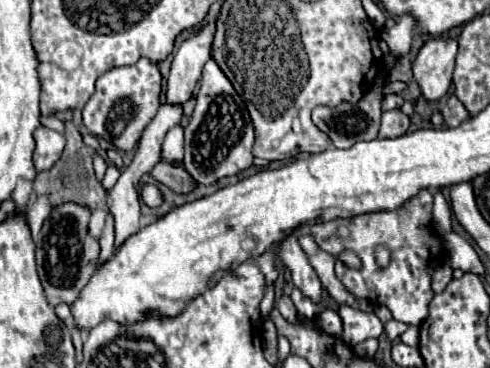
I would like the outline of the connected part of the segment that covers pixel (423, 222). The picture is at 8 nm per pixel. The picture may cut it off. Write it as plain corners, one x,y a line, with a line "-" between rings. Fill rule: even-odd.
421,189
415,197
411,197
411,201
407,201
403,207
395,211
377,211
355,215
351,219
321,221
315,223
309,231
323,251
339,255
343,249
351,249
361,257
363,261
361,271
349,269
341,261
335,263
335,275
349,293
353,293
355,297
365,297
373,305
389,307
395,321
421,325
421,321
427,317
429,301
433,299
431,275
435,267
445,259
443,243
439,235
433,231
431,223
433,223
433,193
429,189
-
339,227
349,229
347,239
339,235
-
379,243
387,245
387,249
391,251
391,261
385,269
375,267
373,251
375,245

